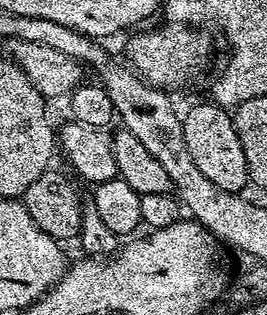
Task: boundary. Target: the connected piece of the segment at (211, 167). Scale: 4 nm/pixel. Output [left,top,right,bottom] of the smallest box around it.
[183,101,249,192]

